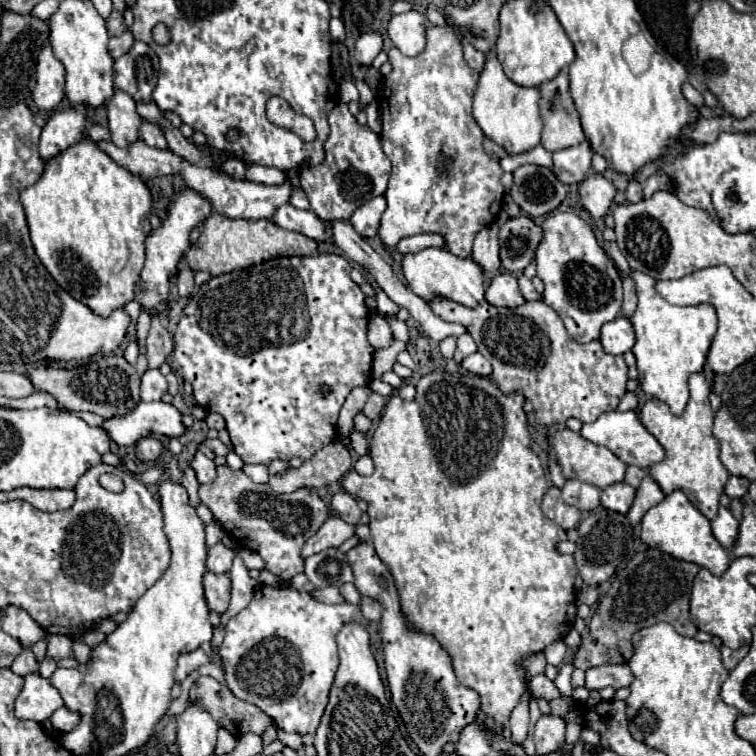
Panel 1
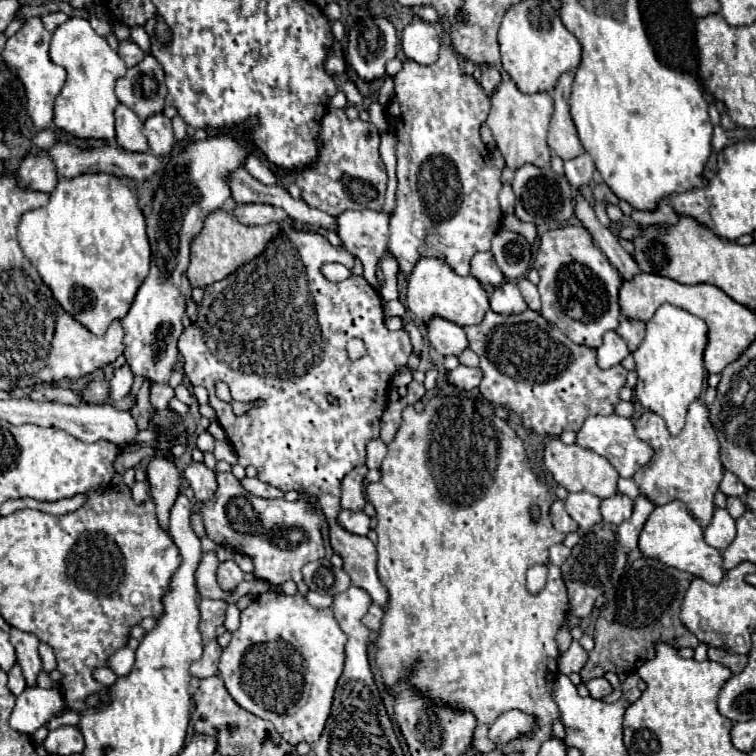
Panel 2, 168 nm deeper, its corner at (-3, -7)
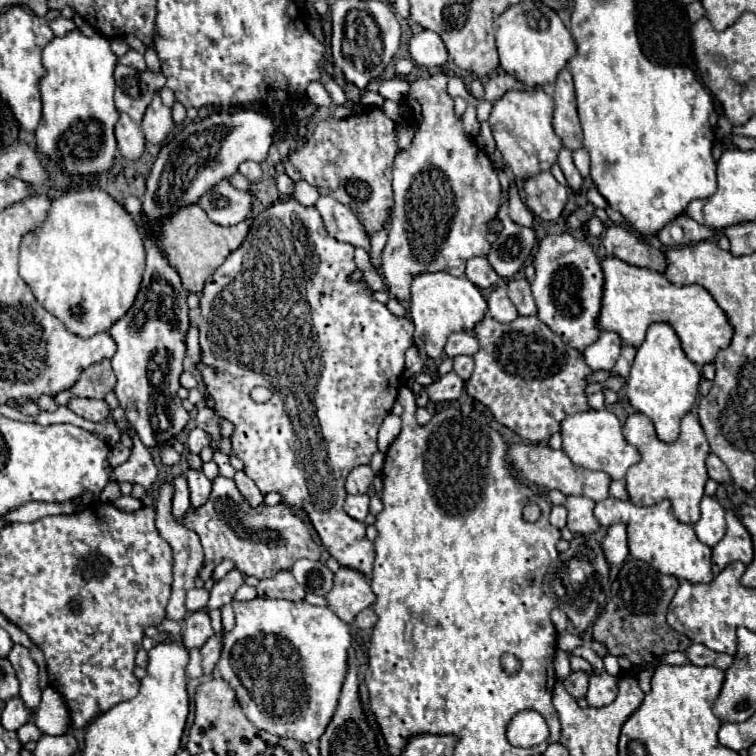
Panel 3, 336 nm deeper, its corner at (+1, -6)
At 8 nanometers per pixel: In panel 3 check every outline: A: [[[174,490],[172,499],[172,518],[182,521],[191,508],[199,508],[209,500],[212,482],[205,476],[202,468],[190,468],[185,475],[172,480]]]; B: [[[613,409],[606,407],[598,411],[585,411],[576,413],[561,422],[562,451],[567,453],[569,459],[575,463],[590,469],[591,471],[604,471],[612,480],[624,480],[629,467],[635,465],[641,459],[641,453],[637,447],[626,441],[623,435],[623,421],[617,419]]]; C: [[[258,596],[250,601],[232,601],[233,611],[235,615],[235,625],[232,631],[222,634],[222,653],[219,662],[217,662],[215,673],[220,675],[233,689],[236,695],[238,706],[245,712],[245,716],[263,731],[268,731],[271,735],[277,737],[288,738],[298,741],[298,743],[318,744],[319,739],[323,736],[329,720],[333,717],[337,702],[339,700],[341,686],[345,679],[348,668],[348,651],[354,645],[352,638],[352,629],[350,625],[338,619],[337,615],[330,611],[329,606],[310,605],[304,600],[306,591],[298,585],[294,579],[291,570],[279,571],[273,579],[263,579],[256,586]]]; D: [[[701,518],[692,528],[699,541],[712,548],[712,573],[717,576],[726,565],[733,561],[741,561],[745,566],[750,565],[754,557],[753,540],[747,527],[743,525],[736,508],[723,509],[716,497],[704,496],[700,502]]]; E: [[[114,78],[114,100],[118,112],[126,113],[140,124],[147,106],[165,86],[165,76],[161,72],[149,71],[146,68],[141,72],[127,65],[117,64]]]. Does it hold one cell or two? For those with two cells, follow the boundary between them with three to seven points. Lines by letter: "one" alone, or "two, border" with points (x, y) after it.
A: two, border (184, 475), (188, 491), (192, 507)
B: one
C: two, border (258, 596), (281, 598), (303, 600)
D: two, border (726, 510), (726, 530), (712, 548)
E: one

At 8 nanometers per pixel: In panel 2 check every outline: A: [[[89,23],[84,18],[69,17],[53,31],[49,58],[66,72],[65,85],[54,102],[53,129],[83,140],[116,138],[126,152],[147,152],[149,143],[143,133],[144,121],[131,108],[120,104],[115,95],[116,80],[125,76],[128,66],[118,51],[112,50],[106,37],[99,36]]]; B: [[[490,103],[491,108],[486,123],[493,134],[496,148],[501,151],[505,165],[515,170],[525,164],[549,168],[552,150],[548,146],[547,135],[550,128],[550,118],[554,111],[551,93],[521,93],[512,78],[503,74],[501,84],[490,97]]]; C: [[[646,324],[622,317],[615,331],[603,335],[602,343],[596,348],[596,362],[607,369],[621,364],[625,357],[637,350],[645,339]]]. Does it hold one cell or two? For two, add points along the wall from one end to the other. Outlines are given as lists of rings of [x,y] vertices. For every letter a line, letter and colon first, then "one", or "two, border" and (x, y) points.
A: two, border (119, 102), (113, 113), (116, 137)
B: one
C: two, border (613, 331), (625, 342), (630, 352)

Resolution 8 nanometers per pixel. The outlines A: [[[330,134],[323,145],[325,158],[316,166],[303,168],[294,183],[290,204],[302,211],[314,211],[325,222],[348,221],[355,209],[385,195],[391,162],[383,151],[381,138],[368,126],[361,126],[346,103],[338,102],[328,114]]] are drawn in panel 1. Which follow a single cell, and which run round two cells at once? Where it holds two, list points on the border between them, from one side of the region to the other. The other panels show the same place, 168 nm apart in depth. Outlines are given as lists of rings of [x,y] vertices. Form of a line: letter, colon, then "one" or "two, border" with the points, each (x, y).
A: two, border (297, 183), (307, 196), (311, 209)

